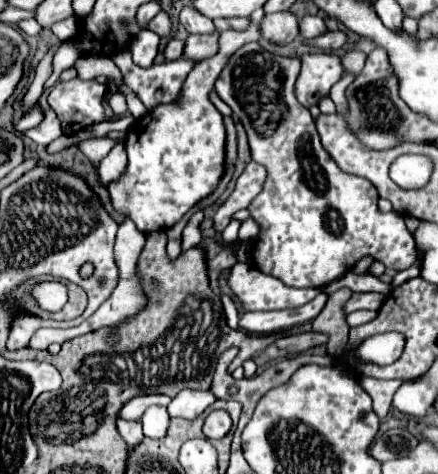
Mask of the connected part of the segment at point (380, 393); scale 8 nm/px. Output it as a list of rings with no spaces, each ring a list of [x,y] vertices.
[[[360,378],[364,390],[372,396],[372,402],[374,402],[374,412],[380,416],[380,418],[386,418],[388,410],[390,410],[390,404],[392,404],[392,396],[394,392],[400,388],[400,380],[374,380],[374,378]]]

